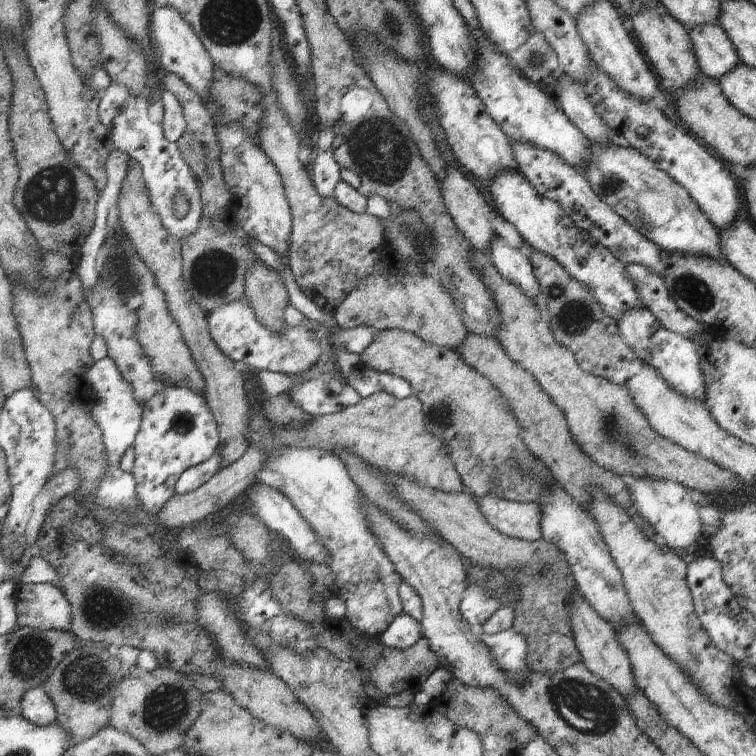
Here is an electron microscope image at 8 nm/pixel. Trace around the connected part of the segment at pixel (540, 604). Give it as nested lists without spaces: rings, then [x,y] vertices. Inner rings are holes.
[[[386,473],[385,478],[395,489],[395,496],[410,510],[421,515],[462,557],[480,566],[519,570],[521,595],[517,601],[511,628],[525,636],[528,645],[527,665],[530,671],[556,672],[582,662],[567,609],[567,598],[576,591],[576,586],[564,553],[543,538],[528,542],[498,532],[488,524],[468,492],[456,494],[434,490],[396,473]]]

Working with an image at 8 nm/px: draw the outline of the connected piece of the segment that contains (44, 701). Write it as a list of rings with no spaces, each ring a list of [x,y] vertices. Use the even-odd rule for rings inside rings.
[[[41,686],[24,693],[21,715],[39,727],[47,727],[57,722],[54,703]]]

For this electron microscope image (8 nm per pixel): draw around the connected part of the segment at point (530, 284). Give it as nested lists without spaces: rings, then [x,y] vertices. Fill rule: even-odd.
[[[496,236],[489,248],[491,263],[508,282],[519,286],[525,295],[533,298],[536,304],[544,310],[540,285],[533,273],[528,257],[519,249],[512,247],[506,239]]]

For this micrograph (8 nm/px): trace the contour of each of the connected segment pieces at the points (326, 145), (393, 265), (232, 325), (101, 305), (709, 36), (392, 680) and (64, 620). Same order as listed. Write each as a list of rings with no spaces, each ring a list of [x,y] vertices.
[[[321,128],[318,146],[314,151],[312,182],[321,197],[332,197],[340,178],[341,166],[335,161],[335,149],[332,146],[336,138],[332,129]]]
[[[384,228],[384,242],[381,244],[381,263],[384,265],[374,269],[369,275],[362,277],[359,283],[351,290],[351,293],[336,306],[336,313],[332,318],[340,329],[355,329],[359,326],[367,326],[375,331],[386,329],[400,329],[415,333],[424,342],[438,345],[447,349],[454,349],[460,345],[469,333],[460,318],[460,313],[454,299],[443,289],[434,273],[426,274],[420,263],[410,259],[403,259],[390,244],[387,228]]]
[[[244,296],[239,301],[234,301],[222,305],[220,308],[208,313],[207,321],[209,324],[209,331],[216,346],[234,362],[244,362],[251,367],[255,372],[259,370],[269,370],[275,373],[284,373],[287,375],[297,375],[298,373],[306,372],[310,366],[324,362],[330,350],[330,344],[323,338],[323,335],[318,332],[312,331],[307,325],[298,325],[297,327],[292,324],[285,324],[282,338],[280,335],[275,335],[271,330],[265,329],[261,322],[256,318],[254,311],[249,305],[249,300]]]
[[[104,274],[103,278],[101,276],[98,278],[92,293],[87,299],[87,303],[93,312],[95,334],[104,337],[108,347],[107,358],[116,363],[120,374],[127,380],[127,383],[130,383],[135,401],[143,406],[146,401],[151,400],[153,394],[159,393],[168,385],[176,384],[160,381],[155,377],[150,366],[150,357],[144,352],[143,347],[140,346],[135,337],[135,324],[138,320],[136,311],[128,310],[122,302],[120,294],[118,294],[118,289],[112,284],[110,278],[107,280],[106,276]]]
[[[714,23],[688,28],[691,47],[696,57],[700,72],[716,81],[723,74],[739,65],[738,53],[724,32],[724,29]]]
[[[425,637],[418,639],[410,648],[400,650],[383,647],[375,667],[371,671],[371,681],[386,697],[407,690],[418,692],[421,684],[438,668],[437,656],[432,652]]]
[[[18,582],[15,611],[19,628],[71,631],[71,606],[53,584]]]

